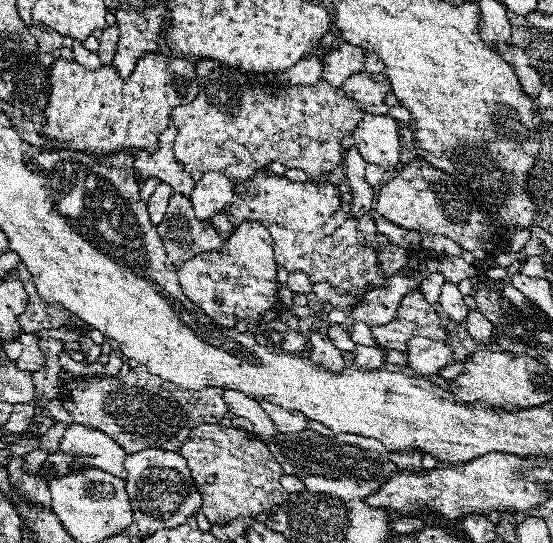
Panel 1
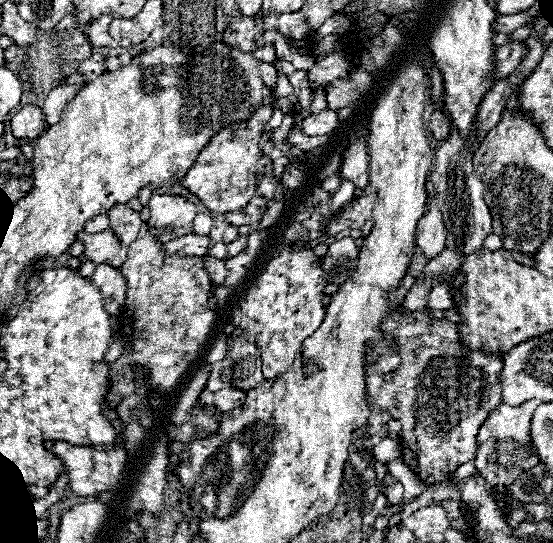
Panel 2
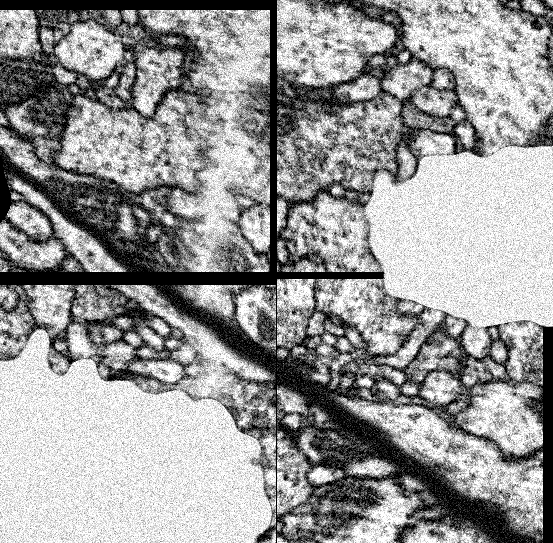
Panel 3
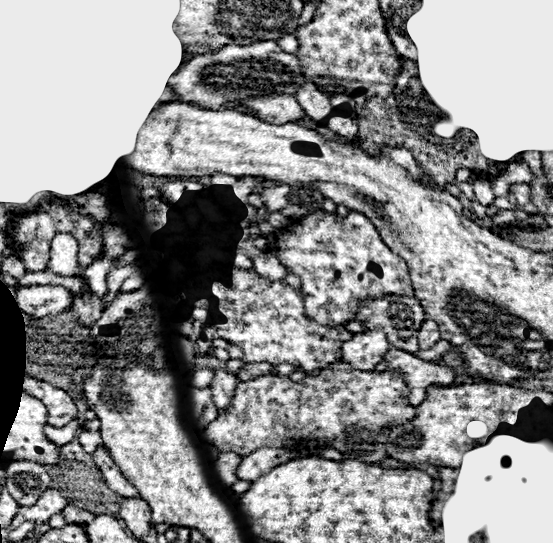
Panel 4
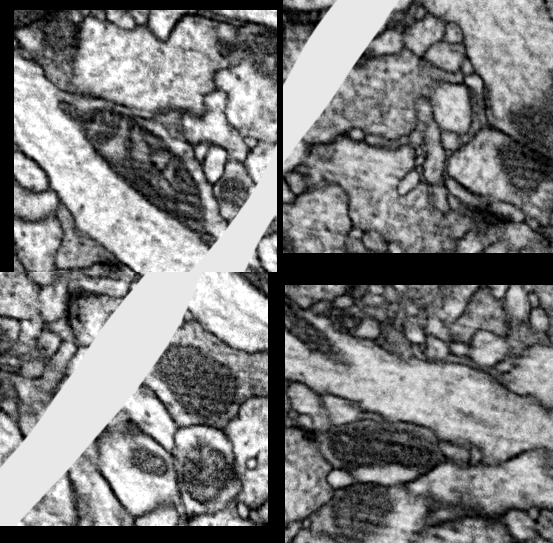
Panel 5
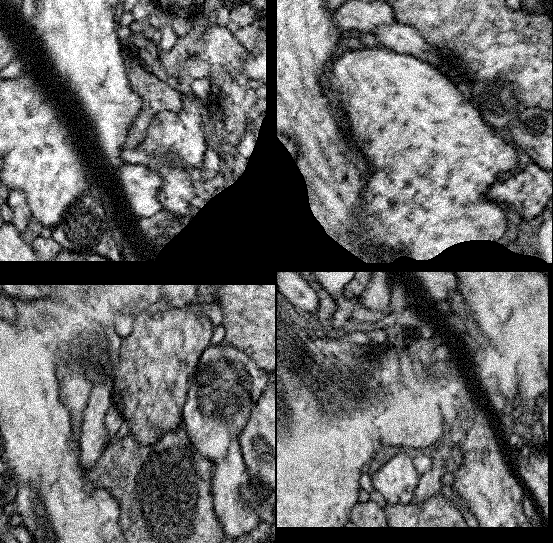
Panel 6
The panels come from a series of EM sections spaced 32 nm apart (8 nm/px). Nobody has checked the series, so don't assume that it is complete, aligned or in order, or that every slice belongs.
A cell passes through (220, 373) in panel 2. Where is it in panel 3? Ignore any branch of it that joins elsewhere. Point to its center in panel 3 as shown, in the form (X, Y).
(233, 259)

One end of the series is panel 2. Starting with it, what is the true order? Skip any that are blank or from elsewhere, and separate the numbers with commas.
2, 4, 6, 1, 5, 3

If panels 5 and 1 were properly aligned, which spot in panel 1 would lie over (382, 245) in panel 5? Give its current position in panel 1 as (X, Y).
(308, 287)

